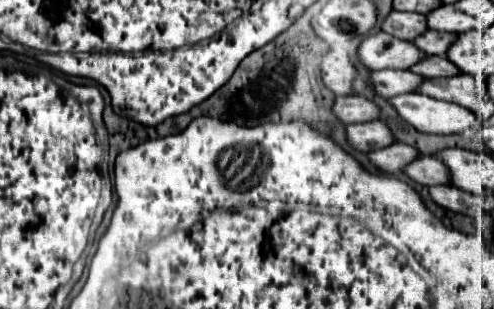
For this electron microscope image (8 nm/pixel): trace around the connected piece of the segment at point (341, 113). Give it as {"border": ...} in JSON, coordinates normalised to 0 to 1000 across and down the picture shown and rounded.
{"border":[[[698,307],[698,314],[678,314],[674,372],[698,405],[739,398],[739,392],[755,392],[767,379],[767,346],[751,327],[743,327],[739,314]]]}

